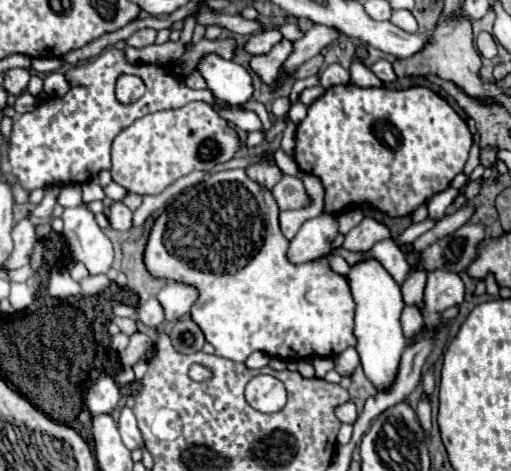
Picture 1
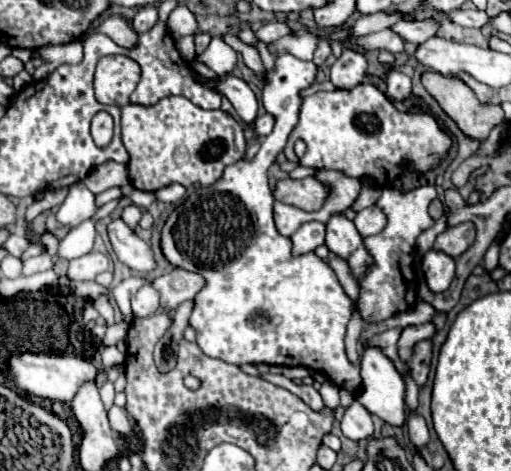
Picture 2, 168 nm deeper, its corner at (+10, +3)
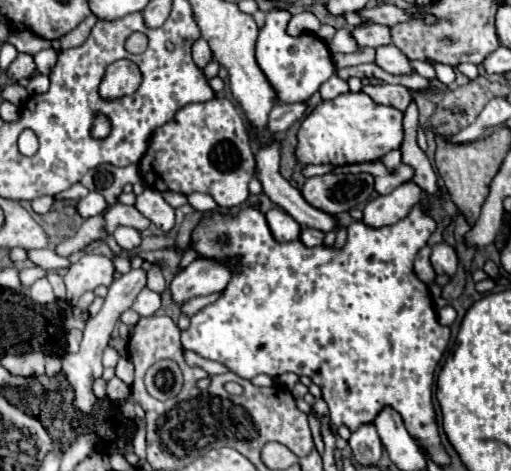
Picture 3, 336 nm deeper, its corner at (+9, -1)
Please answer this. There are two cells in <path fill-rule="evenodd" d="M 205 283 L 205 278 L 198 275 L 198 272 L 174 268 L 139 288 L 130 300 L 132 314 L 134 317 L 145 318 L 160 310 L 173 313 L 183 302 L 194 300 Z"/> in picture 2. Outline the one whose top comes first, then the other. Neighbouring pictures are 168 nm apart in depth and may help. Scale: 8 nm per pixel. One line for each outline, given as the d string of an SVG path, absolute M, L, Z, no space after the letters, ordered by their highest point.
M174 268L151 283L160 294L160 309L173 313L183 302L194 300L196 294L205 287L206 280L198 272Z
M152 283L139 288L138 292L131 298L131 308L134 317L145 318L160 311L160 294Z

